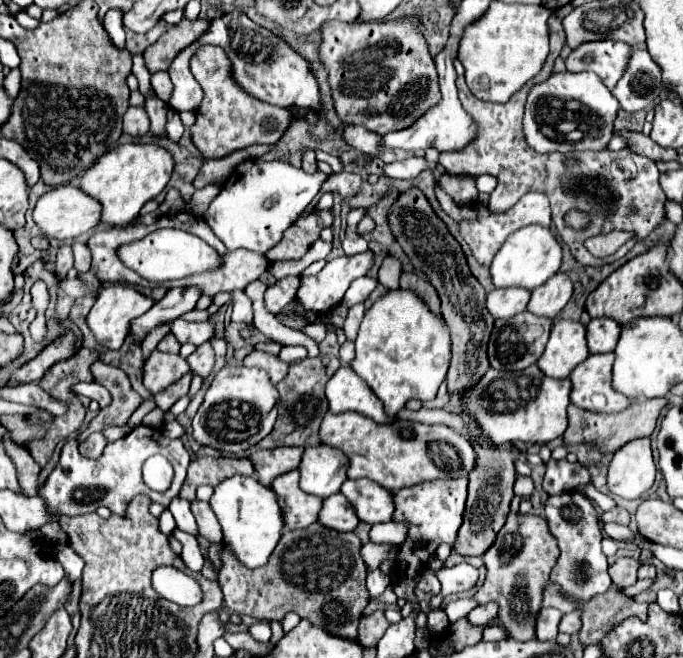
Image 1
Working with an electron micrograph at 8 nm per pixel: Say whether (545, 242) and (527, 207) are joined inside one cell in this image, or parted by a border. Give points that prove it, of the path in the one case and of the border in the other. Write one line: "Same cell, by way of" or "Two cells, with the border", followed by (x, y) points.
Two cells, with the border (489, 267), (502, 244), (514, 232), (529, 225), (540, 225), (547, 229), (553, 228)

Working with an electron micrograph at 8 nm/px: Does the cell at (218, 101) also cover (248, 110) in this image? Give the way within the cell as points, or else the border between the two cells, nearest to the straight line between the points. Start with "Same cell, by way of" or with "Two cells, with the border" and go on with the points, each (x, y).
Same cell, by way of (236, 107)

